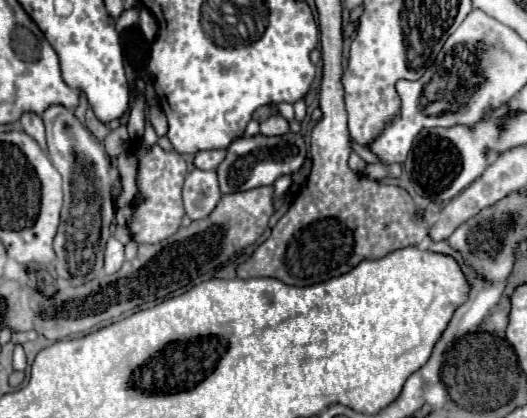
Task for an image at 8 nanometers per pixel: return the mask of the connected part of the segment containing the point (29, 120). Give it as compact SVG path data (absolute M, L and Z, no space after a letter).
M24 112L22 118L20 118L20 122L22 122L22 128L32 138L38 140L38 144L42 146L42 150L46 150L46 138L44 138L44 122L42 122L42 118L38 114L34 114L34 112Z

